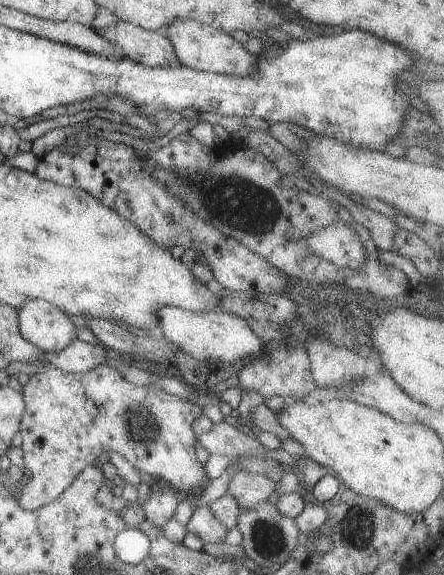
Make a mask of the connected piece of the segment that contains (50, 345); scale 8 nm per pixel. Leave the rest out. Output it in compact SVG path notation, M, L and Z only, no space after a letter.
M25 300L16 315L22 338L42 351L58 352L75 338L75 327L66 314L46 301Z

